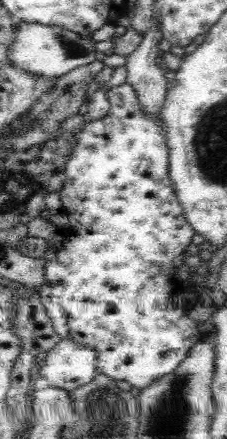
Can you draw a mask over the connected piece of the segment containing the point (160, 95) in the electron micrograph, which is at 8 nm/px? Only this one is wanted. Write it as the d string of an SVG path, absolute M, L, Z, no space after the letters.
M154 23L144 36L140 47L127 57L127 82L137 91L142 110L152 118L160 118L169 89L164 76L166 68L161 67L156 58L156 45L161 40L162 31Z

